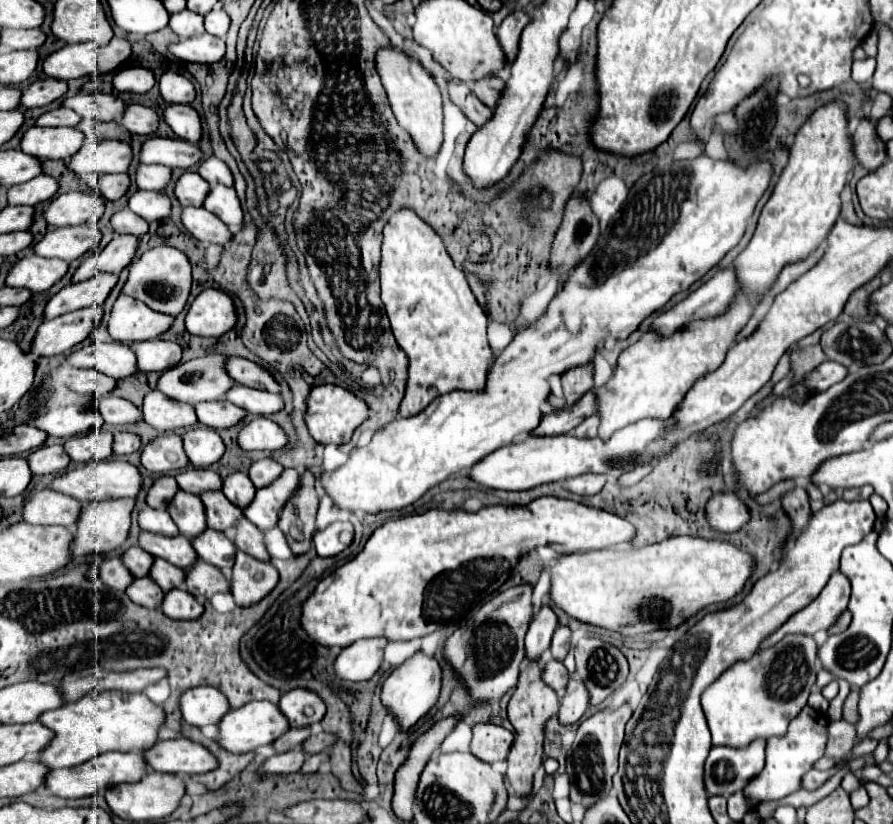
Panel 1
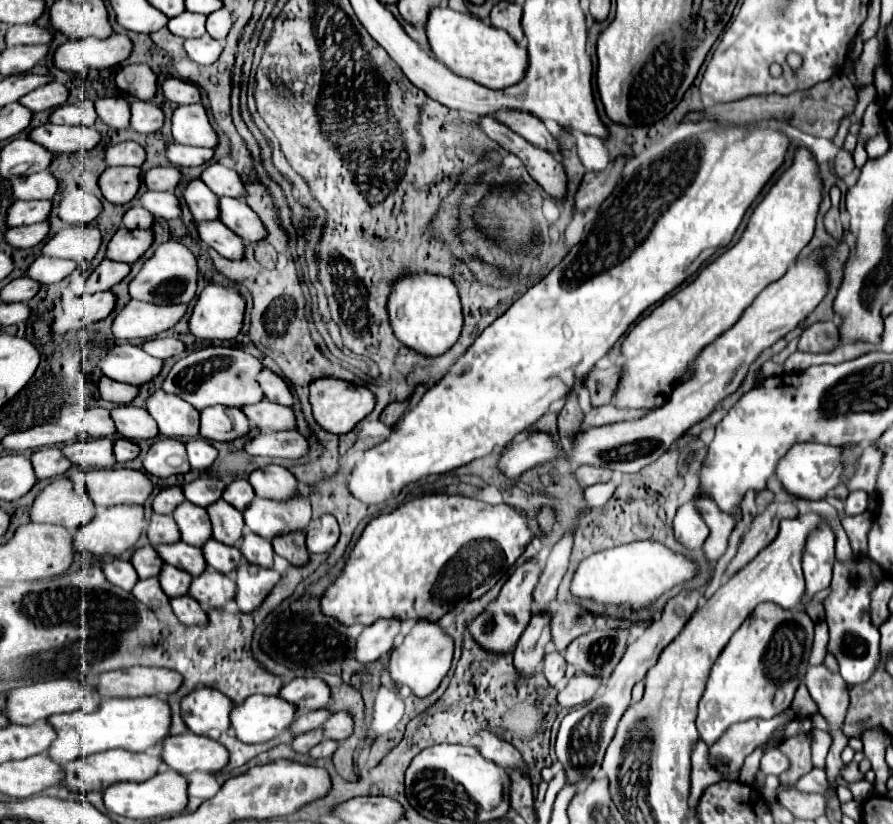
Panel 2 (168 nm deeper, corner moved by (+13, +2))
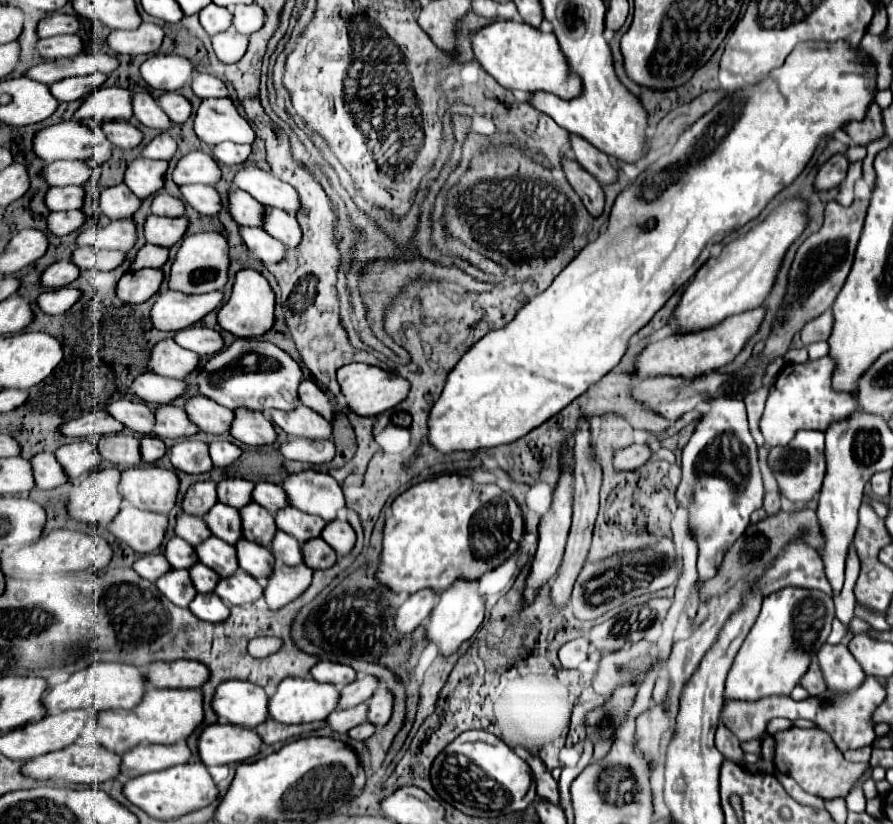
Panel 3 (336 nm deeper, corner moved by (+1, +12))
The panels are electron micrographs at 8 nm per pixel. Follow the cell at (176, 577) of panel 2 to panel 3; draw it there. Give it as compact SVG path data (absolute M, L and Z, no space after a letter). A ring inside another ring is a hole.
M200 562L190 568L190 576L192 576L192 582L194 582L194 586L196 586L196 590L200 594L212 592L216 588L216 582L220 580L220 576L212 568L208 568L208 566L200 564Z

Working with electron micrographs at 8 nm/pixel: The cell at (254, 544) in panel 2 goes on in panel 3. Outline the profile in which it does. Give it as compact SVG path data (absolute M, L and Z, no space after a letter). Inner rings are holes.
M282 530L276 532L276 538L272 542L272 554L288 566L302 564L302 544Z

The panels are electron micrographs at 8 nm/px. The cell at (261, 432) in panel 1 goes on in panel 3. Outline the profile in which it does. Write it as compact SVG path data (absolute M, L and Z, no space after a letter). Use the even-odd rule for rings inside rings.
M290 436L280 444L280 452L288 460L306 464L326 464L336 456L336 446L330 440L304 440Z

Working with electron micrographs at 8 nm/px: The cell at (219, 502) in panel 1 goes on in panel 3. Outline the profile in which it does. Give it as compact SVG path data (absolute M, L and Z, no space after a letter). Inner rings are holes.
M256 502L244 506L240 510L242 516L242 528L244 528L244 536L250 542L256 542L264 548L272 546L272 534L276 534L276 522L274 516L260 508Z

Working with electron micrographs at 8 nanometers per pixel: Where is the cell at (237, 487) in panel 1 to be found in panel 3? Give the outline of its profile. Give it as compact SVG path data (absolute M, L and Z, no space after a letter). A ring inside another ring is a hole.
M260 482L254 488L254 502L264 506L270 514L276 514L276 510L288 508L288 496L284 496L284 488L270 482Z

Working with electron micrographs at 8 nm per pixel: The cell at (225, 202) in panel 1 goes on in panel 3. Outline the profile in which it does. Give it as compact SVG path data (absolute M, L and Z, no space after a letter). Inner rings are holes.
M264 206L264 210L266 210L264 230L286 246L298 246L300 238L302 238L302 230L300 230L298 220L290 214L286 214L284 210L278 210L272 206Z

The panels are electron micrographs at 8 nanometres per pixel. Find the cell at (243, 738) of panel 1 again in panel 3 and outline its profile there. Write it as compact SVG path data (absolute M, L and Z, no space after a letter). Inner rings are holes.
M284 678L276 690L276 694L270 698L270 718L284 722L284 724L302 724L302 722L314 722L314 720L326 720L330 712L338 708L340 688L332 684L316 682L314 678Z

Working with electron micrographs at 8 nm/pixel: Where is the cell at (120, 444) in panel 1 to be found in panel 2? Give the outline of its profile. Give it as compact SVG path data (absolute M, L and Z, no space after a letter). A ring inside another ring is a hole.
M118 438L114 442L114 456L116 456L116 462L120 462L120 464L134 460L138 456L138 452L140 452L138 446L126 438Z

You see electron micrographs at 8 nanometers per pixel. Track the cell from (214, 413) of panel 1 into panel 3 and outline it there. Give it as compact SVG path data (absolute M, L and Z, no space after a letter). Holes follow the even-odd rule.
M236 410L230 434L248 446L274 444L278 438L274 424L264 414L252 410Z

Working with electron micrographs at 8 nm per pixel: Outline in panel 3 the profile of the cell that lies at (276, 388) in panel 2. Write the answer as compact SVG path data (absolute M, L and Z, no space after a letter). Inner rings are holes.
M304 380L298 388L298 394L300 394L300 400L304 406L316 410L320 416L324 416L328 422L334 422L336 418L336 412L334 412L334 406L330 402L330 396L312 380Z

